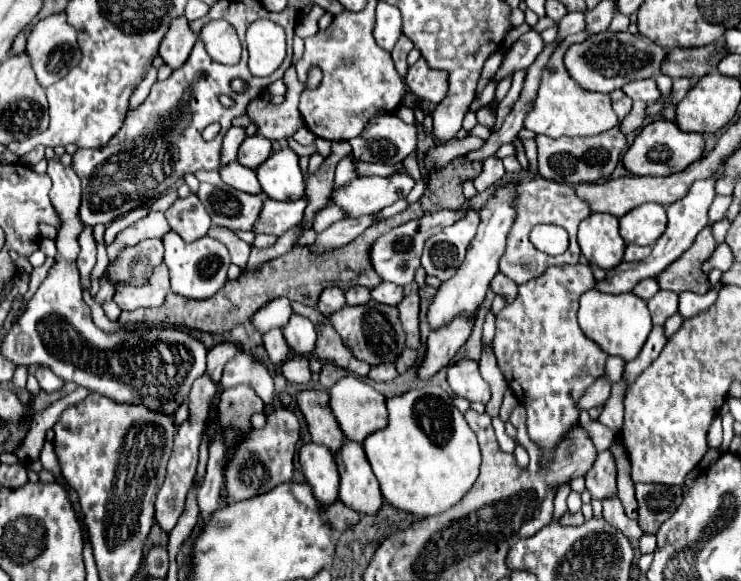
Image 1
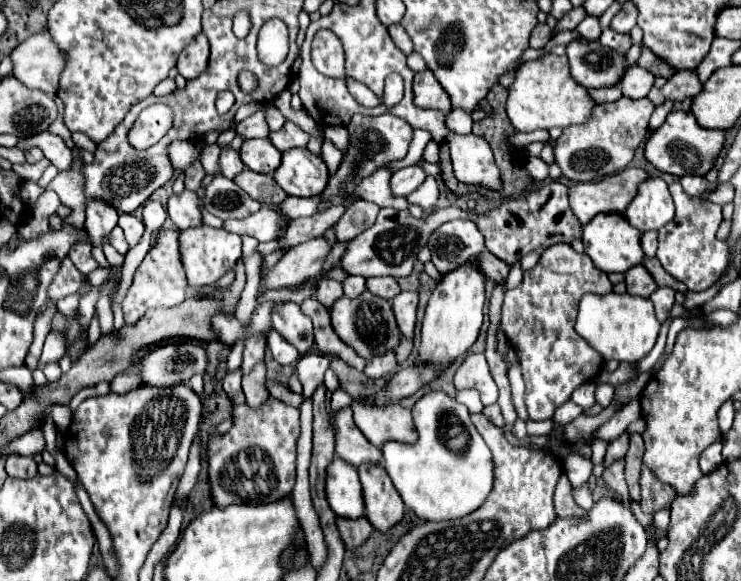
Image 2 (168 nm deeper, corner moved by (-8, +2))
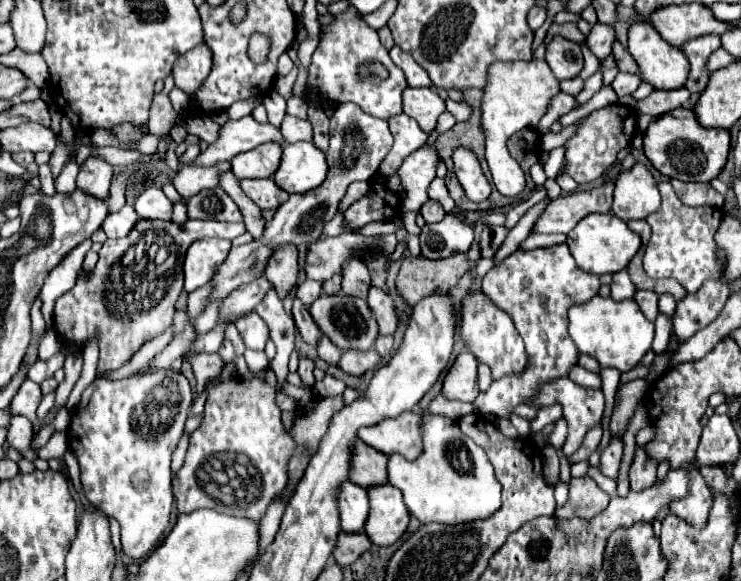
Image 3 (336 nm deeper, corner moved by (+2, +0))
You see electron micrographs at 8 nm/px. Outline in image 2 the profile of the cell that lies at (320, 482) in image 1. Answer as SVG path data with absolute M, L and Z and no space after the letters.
M334 458L328 466L326 476L326 496L330 508L340 518L360 518L364 516L362 484L358 482L358 472L354 466L340 458Z

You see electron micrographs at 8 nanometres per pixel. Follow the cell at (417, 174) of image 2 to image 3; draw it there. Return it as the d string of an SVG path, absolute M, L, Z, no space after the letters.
M422 146L416 152L412 152L398 168L398 176L406 192L404 200L406 210L420 210L422 204L428 200L426 190L436 176L436 164L438 164L436 148Z

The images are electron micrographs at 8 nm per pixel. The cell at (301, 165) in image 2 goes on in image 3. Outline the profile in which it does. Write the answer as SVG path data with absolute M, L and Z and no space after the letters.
M312 142L286 144L274 180L288 194L304 194L324 182L326 166L326 156Z

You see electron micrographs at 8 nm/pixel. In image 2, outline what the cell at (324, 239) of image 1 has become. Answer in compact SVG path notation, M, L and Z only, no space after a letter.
M322 238L294 246L276 262L276 266L268 270L266 276L260 278L260 290L294 288L304 280L314 278L316 274L320 274L322 262L328 252L330 244Z

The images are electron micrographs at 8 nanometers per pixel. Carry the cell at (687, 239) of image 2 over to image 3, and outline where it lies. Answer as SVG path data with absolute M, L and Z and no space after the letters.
M670 182L658 184L662 194L662 206L656 216L648 216L648 224L652 226L652 238L646 246L644 254L644 270L650 278L674 278L678 280L686 292L696 292L704 280L718 276L718 262L716 262L716 242L714 234L720 226L722 212L710 206L686 206L674 194Z

